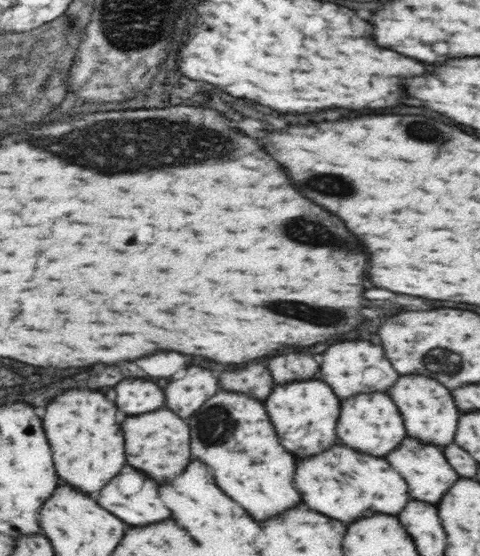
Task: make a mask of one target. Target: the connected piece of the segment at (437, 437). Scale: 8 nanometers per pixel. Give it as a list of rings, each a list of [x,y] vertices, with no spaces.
[[[401,376],[389,394],[397,398],[397,406],[401,406],[401,414],[405,414],[405,426],[409,426],[411,438],[417,438],[419,442],[435,444],[435,446],[453,444],[459,410],[453,402],[451,392],[443,384],[425,376]]]

